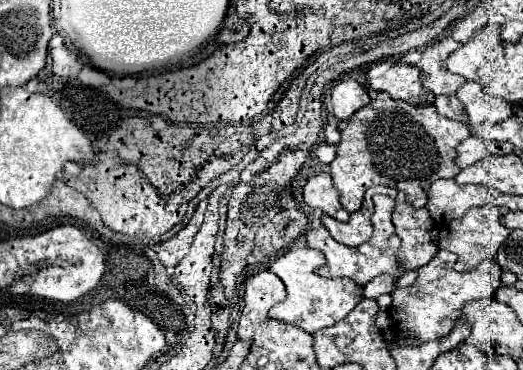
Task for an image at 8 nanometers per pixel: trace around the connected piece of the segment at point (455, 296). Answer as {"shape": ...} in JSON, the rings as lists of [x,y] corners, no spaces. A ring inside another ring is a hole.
{"shape":[[[441,249],[427,265],[419,269],[419,277],[415,285],[397,289],[393,293],[393,305],[389,309],[393,323],[397,329],[409,329],[415,333],[421,341],[433,341],[443,335],[447,335],[455,319],[459,317],[459,307],[463,307],[469,301],[479,301],[479,299],[489,299],[495,295],[495,289],[501,285],[501,269],[495,263],[495,259],[483,261],[477,269],[459,273],[453,269],[457,261],[457,255],[451,251]],[[403,313],[407,317],[407,323],[403,319]]]}

